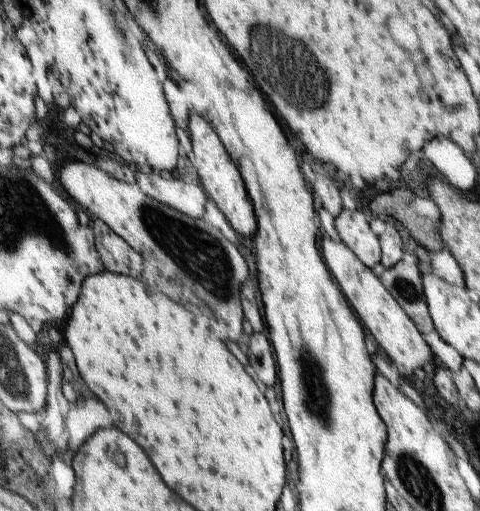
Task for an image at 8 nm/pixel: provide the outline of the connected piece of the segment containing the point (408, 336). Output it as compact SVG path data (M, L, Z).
M324 237L322 251L326 251L326 263L329 264L330 271L334 271L334 279L338 279L342 291L354 305L354 311L362 315L366 331L378 341L378 345L384 349L384 353L388 355L390 363L396 370L408 378L415 370L422 368L424 363L435 362L433 351L422 338L414 322L388 293L371 268L366 267L344 241L332 241L330 237Z

